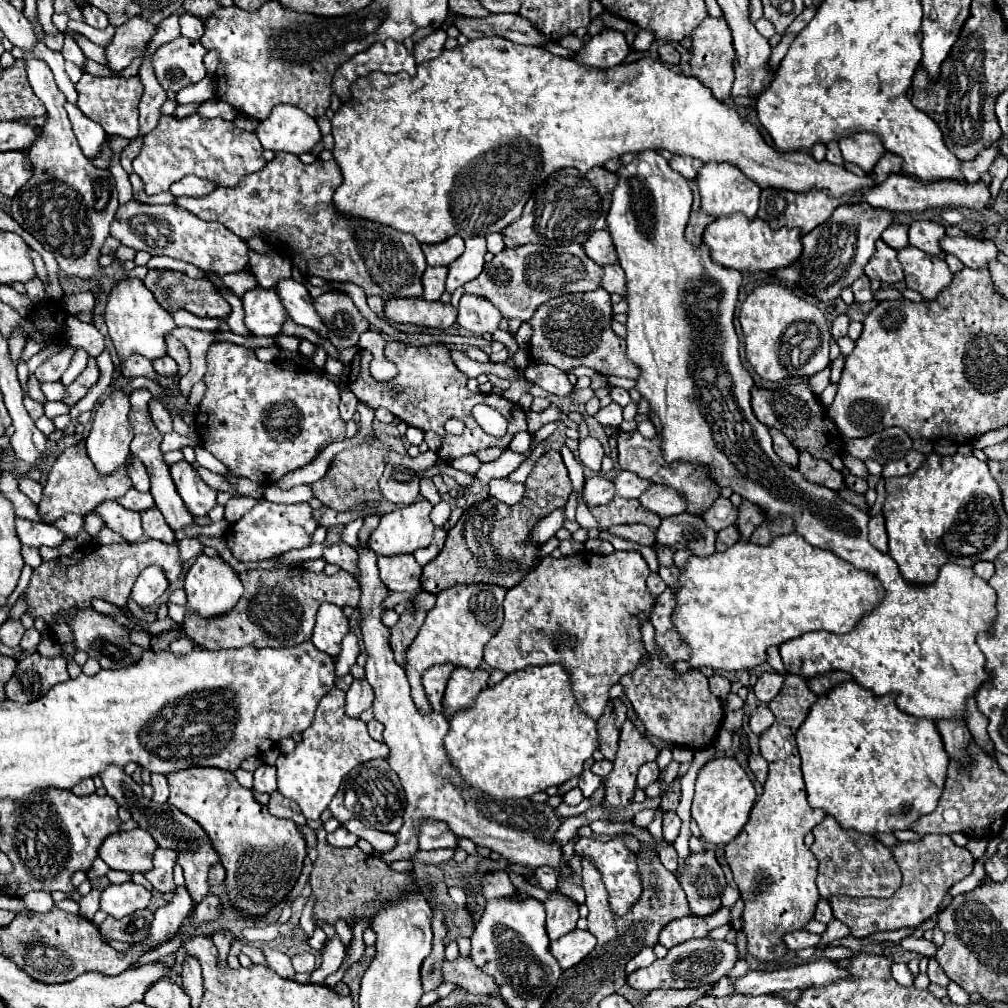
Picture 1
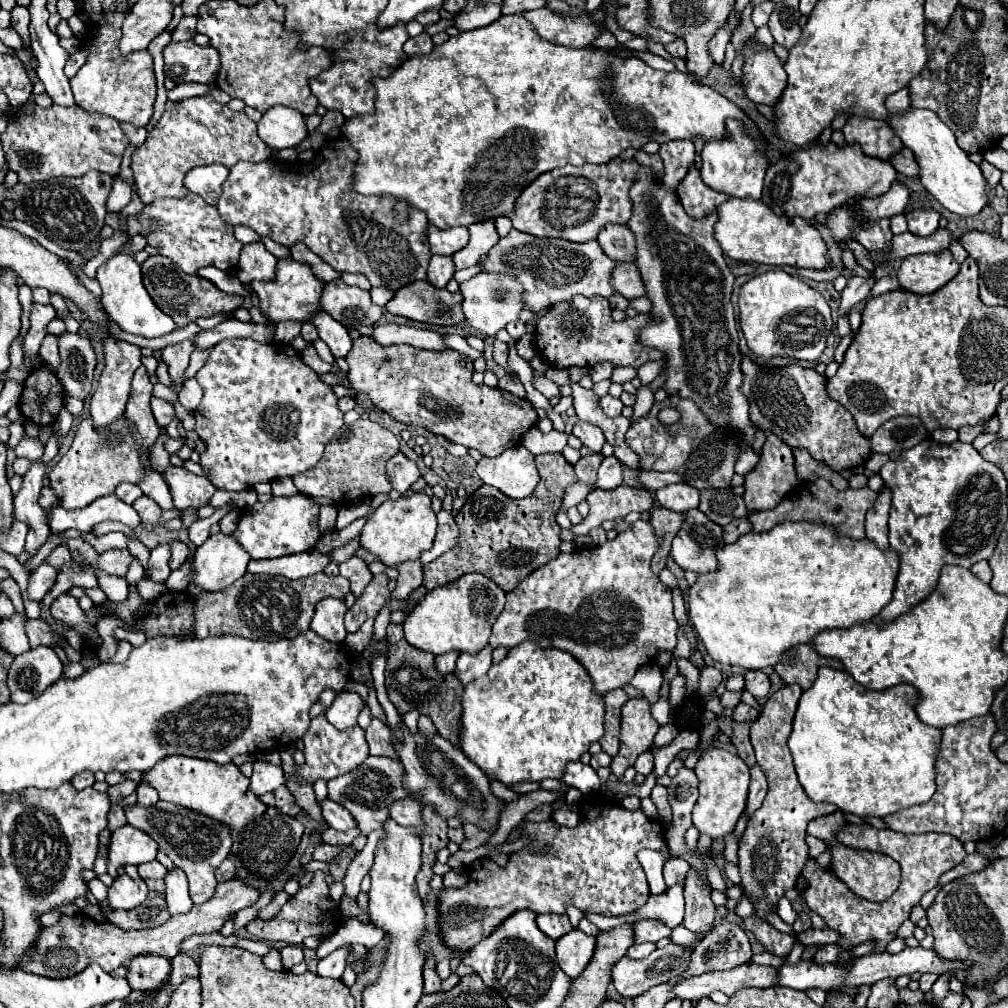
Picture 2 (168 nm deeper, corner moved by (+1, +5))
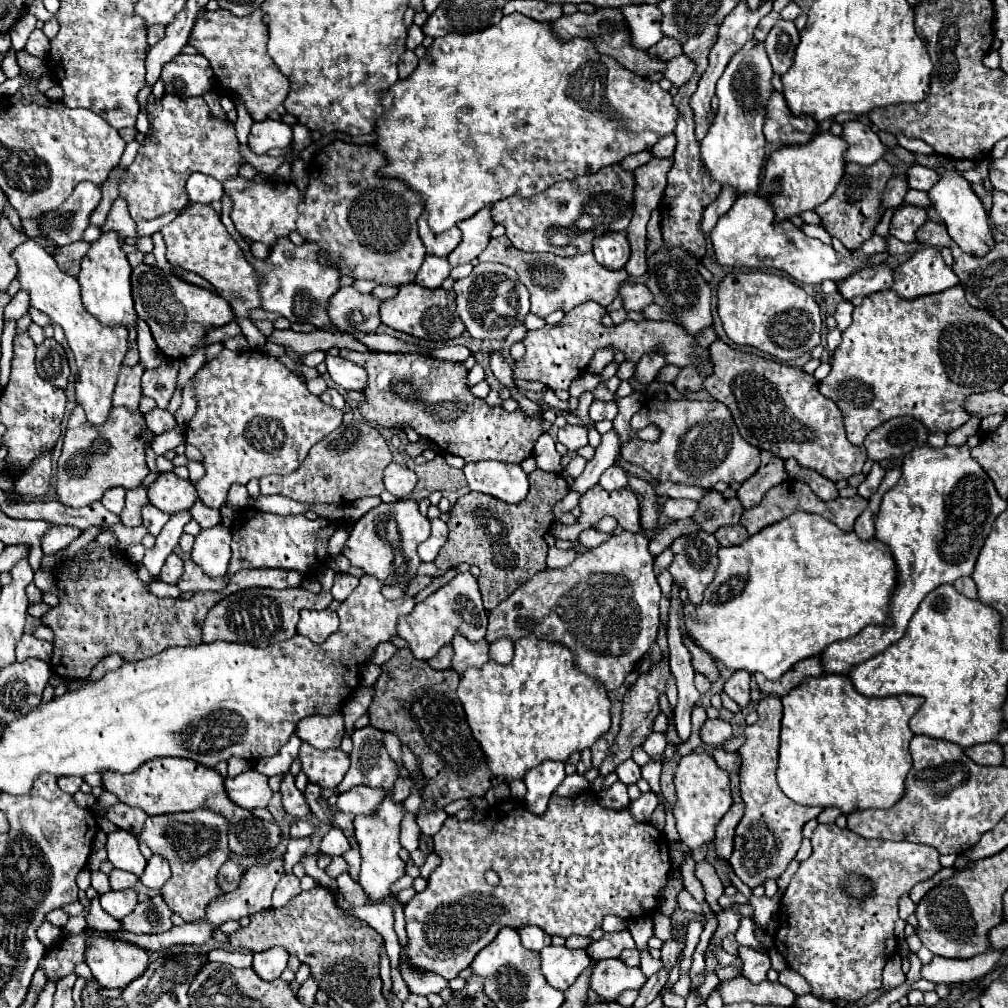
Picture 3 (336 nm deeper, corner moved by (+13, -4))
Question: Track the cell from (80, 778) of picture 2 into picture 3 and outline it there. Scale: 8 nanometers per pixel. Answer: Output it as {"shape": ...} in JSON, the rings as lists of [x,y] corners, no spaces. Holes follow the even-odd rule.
{"shape":[[[58,777],[58,785],[62,791],[74,795],[82,785],[82,777]]]}

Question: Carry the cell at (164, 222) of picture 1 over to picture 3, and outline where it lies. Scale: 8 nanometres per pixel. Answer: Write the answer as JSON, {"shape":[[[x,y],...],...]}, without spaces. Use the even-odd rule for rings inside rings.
{"shape":[[[188,205],[178,217],[160,229],[166,243],[166,259],[172,265],[178,265],[186,271],[194,271],[212,283],[218,291],[224,291],[224,297],[242,297],[234,299],[234,315],[248,317],[250,309],[260,307],[258,303],[258,279],[252,265],[244,259],[242,249],[232,239],[232,235],[222,225],[218,213],[210,205]]]}

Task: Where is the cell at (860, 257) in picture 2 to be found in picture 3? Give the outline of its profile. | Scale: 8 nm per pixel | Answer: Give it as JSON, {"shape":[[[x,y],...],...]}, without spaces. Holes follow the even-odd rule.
{"shape":[[[804,225],[802,231],[804,231],[808,237],[816,237],[816,239],[820,239],[822,243],[830,245],[830,235],[828,235],[828,231],[826,231],[824,227],[820,227],[820,225]]]}

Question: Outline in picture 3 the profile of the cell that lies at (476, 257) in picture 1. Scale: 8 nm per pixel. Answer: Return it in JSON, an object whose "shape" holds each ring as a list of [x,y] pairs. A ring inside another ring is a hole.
{"shape":[[[490,207],[478,211],[474,217],[458,223],[458,229],[462,231],[460,245],[448,255],[450,267],[458,267],[464,263],[470,263],[476,259],[490,241],[490,231],[494,227],[494,221],[490,219]]]}

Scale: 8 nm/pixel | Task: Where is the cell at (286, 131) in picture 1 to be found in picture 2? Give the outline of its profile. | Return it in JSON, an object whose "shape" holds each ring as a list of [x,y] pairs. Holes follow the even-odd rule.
{"shape":[[[274,106],[258,122],[258,136],[274,150],[294,148],[306,138],[304,116],[294,108]]]}

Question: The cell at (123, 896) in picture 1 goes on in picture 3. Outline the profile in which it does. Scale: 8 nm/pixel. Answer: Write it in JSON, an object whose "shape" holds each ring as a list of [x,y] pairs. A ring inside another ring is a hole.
{"shape":[[[122,889],[122,891],[108,891],[100,899],[102,909],[112,915],[114,919],[124,919],[128,913],[136,907],[136,891],[134,889]]]}

